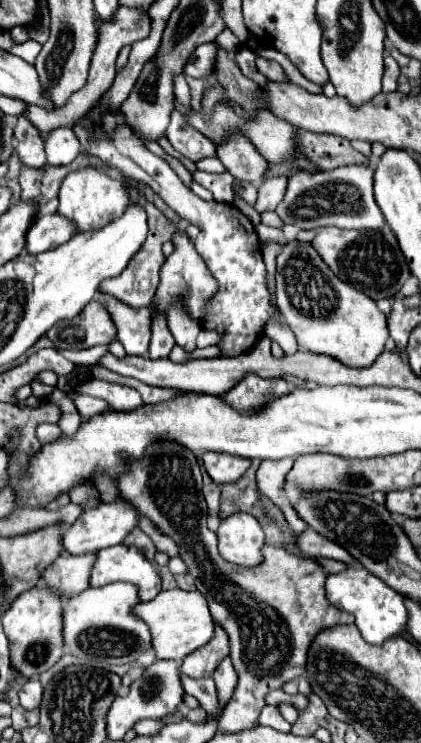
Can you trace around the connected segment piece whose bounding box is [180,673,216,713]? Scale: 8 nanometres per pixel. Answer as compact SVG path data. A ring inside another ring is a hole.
M180 673L180 681L182 681L184 691L196 697L200 705L206 709L206 713L216 713L216 687L212 679L192 679Z

